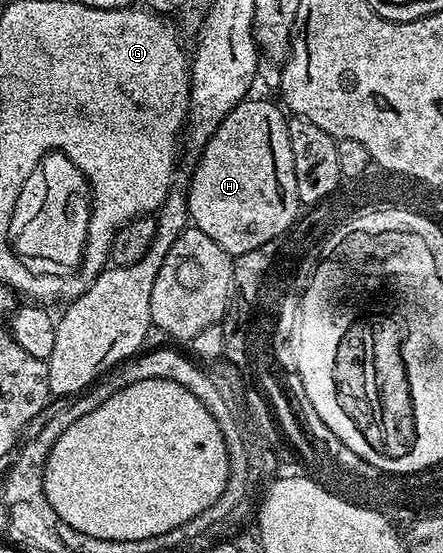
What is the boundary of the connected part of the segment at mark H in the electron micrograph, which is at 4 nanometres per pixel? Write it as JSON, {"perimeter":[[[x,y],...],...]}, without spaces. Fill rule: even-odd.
{"perimeter":[[[249,98],[234,106],[234,110],[226,114],[222,126],[214,130],[201,150],[195,161],[196,169],[192,172],[192,185],[186,188],[189,221],[195,228],[202,230],[206,238],[214,238],[214,242],[218,242],[218,246],[222,246],[222,250],[233,258],[257,250],[260,243],[275,237],[276,232],[281,232],[285,224],[294,222],[300,214],[294,155],[291,153],[288,133],[289,117],[282,111],[281,105],[277,104]]]}

